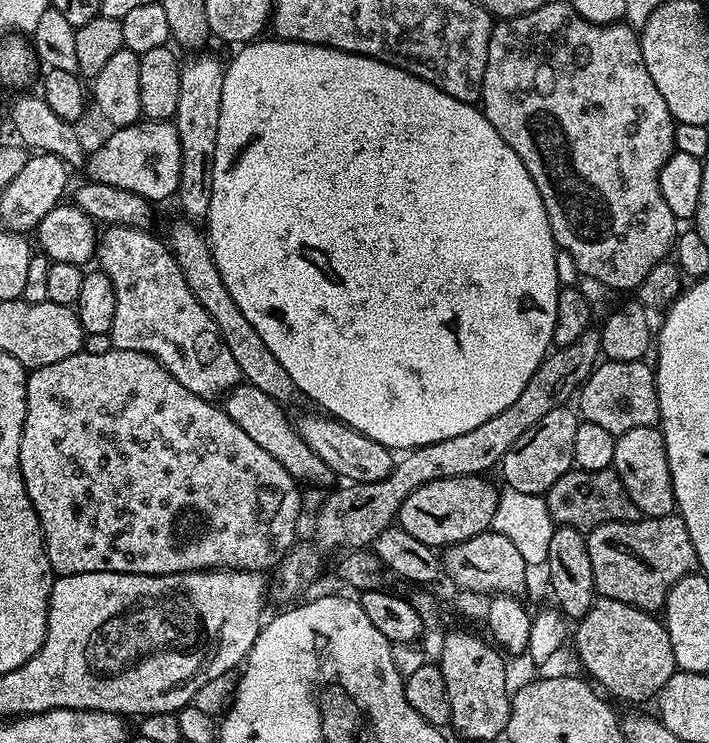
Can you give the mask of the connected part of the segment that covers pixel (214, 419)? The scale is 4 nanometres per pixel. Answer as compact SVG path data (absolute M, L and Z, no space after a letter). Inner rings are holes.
M112 347L106 354L88 354L83 350L70 358L62 358L62 362L54 362L54 366L42 366L28 372L26 382L26 422L22 426L22 442L18 446L18 462L22 470L22 482L26 486L26 494L34 506L34 510L40 519L40 529L44 531L44 549L48 555L48 561L56 576L69 576L70 574L90 574L91 572L125 572L126 574L142 574L143 576L165 576L166 574L178 574L179 572L202 572L209 568L237 568L238 570L250 570L251 572L267 573L277 567L278 561L289 548L297 543L296 523L300 520L300 492L298 482L285 470L258 442L253 442L242 431L242 426L234 426L234 422L224 413L223 407L216 408L211 399L194 394L182 386L171 374L164 369L152 356L145 352L134 350L122 350Z

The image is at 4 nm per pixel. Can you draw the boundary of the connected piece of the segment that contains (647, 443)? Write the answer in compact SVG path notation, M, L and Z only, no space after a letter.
M638 426L634 430L626 430L616 437L612 468L622 478L622 486L626 486L626 494L634 498L634 506L645 516L673 515L676 499L674 486L670 478L670 462L666 458L666 442L659 427Z

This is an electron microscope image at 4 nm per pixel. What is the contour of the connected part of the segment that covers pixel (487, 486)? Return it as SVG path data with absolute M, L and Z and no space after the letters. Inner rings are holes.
M483 475L446 478L418 486L402 502L398 513L398 527L406 530L418 542L426 542L430 547L443 550L449 544L460 544L492 528L495 508L500 492Z

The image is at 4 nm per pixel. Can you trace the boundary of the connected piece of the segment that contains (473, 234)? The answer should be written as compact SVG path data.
M257 38L257 39L255 39L255 40L253 40L253 41L251 41L251 42L249 42L249 43L247 43L247 44L245 44L245 45L243 45L243 47L241 47L241 48L240 48L240 49L239 49L239 51L237 51L237 52L240 52L240 53L238 53L238 54L237 54L237 56L236 56L236 57L234 57L234 58L233 58L233 60L232 60L232 61L230 61L230 62L229 62L229 61L227 61L227 64L226 64L226 67L225 67L225 69L224 69L224 81L223 81L223 82L222 82L222 114L218 114L218 142L214 142L214 158L213 158L213 159L212 159L212 193L211 193L211 194L210 194L210 210L209 210L209 211L208 211L208 214L207 214L207 217L206 217L206 225L207 225L207 224L208 224L208 228L207 228L207 227L206 227L206 237L207 237L207 241L208 241L208 242L209 242L209 244L210 244L210 245L211 245L211 249L212 249L212 256L213 256L213 260L214 260L214 262L215 262L215 263L216 263L216 264L217 264L217 268L218 268L218 274L220 274L220 275L221 275L221 278L222 278L222 282L224 282L224 283L225 283L225 286L226 286L226 290L228 290L228 291L229 291L229 292L230 292L230 296L231 296L231 297L232 297L232 298L234 298L234 302L236 302L236 303L237 303L237 304L238 304L238 309L239 309L239 310L242 310L242 314L243 314L243 315L244 315L244 317L245 317L245 318L246 318L246 322L250 322L250 326L254 326L254 330L258 330L258 338L262 338L262 342L266 342L266 350L270 350L270 354L274 354L274 358L278 358L278 362L282 362L282 370L286 370L286 374L290 374L290 378L294 378L294 386L295 386L295 387L296 387L296 391L297 391L297 393L299 393L299 395L300 395L300 396L301 396L301 397L303 397L303 396L309 396L309 398L310 398L310 399L312 399L312 400L313 400L313 402L314 402L314 403L316 403L316 404L317 404L317 406L318 406L318 407L320 407L320 408L317 408L317 409L320 409L320 410L323 410L323 411L324 411L324 412L325 412L325 413L327 413L327 415L329 415L329 416L331 416L331 417L333 417L333 418L335 418L335 419L337 419L337 420L340 420L340 421L342 421L342 422L343 422L343 423L344 423L344 424L347 424L347 425L348 425L348 427L349 427L349 428L353 428L353 429L354 429L354 430L355 430L355 431L356 431L356 432L361 432L361 433L362 433L362 434L363 434L363 436L365 436L365 437L366 437L366 438L370 438L370 439L371 439L371 440L373 440L373 441L374 441L374 442L378 442L378 443L379 443L379 444L381 444L381 445L382 445L382 446L386 446L386 447L387 447L387 448L391 448L391 449L393 449L393 450L399 450L399 448L404 448L404 449L400 449L400 450L415 450L415 449L418 449L418 448L421 448L421 447L422 447L422 446L426 446L426 445L427 445L427 444L429 444L429 443L430 443L430 442L442 442L442 441L443 441L443 440L445 440L445 439L446 439L446 438L454 438L454 437L455 437L455 436L457 436L457 435L458 435L458 434L466 434L466 430L474 430L474 429L475 429L475 428L477 428L477 427L478 427L478 426L482 426L482 422L490 422L490 418L494 418L494 417L495 417L495 416L497 416L497 415L498 415L498 414L502 414L502 410L506 410L506 409L507 409L507 408L508 408L508 407L509 407L509 406L510 406L510 402L514 402L514 398L518 398L518 394L522 394L522 390L526 390L526 382L530 382L530 378L534 378L534 370L538 370L538 366L539 366L539 365L540 365L540 363L542 363L542 361L544 361L544 357L545 357L545 356L547 356L547 355L548 355L548 353L549 353L549 351L550 351L550 349L551 349L551 348L552 348L552 347L553 347L553 343L552 343L552 335L553 335L553 334L554 334L554 322L555 322L555 321L556 321L556 319L557 319L557 318L558 318L558 294L559 294L559 293L560 293L560 290L561 290L561 287L562 287L562 281L560 281L560 268L559 268L559 266L558 266L558 265L556 265L556 255L558 255L558 249L557 249L557 246L556 246L556 239L555 239L555 238L554 238L554 234L553 234L553 233L552 233L552 227L551 227L551 226L550 226L550 218L549 218L549 217L548 217L548 215L547 215L547 214L546 214L546 206L545 206L545 205L544 205L544 203L543 203L543 202L542 202L542 194L538 194L538 186L534 186L534 178L530 178L530 174L529 174L529 173L528 173L528 171L527 171L527 170L526 170L526 166L522 166L522 158L518 158L518 154L514 154L514 150L510 150L510 146L509 146L509 145L508 145L508 143L507 143L507 142L506 142L506 141L504 141L504 139L503 139L503 138L502 138L502 134L498 134L498 130L494 130L494 126L490 126L490 122L489 122L489 121L488 121L488 120L487 120L487 118L485 118L485 116L484 116L484 114L483 114L483 111L481 111L481 109L480 109L480 108L479 108L479 107L477 107L477 105L476 105L476 104L467 104L467 103L466 103L466 102L458 102L458 98L450 98L450 94L442 94L442 90L438 90L438 86L430 86L430 82L426 82L426 81L425 81L425 80L423 80L423 79L422 79L422 78L418 78L418 77L417 77L417 76L415 76L415 75L414 75L414 74L410 74L410 73L409 73L409 72L407 72L407 71L406 71L406 70L402 70L402 69L401 69L401 68L399 68L399 67L398 67L398 66L390 66L390 65L389 65L389 64L387 64L387 63L386 63L386 62L382 62L382 61L381 61L381 60L375 60L375 59L374 59L374 58L370 58L370 57L369 57L369 56L363 56L363 55L362 55L362 54L350 54L350 53L349 53L349 52L343 52L343 51L342 51L342 50L338 50L338 49L337 49L337 48L331 48L331 47L330 47L330 46L322 46L322 45L321 45L321 44L307 44L307 43L306 43L306 42L294 42L294 41L293 41L293 40L282 40L282 39L279 39L279 38L271 38L271 39L272 39L272 40L264 40L264 39L265 39L265 38Z

